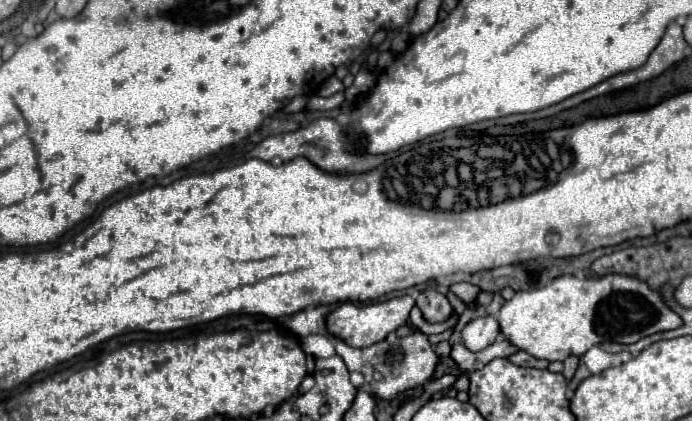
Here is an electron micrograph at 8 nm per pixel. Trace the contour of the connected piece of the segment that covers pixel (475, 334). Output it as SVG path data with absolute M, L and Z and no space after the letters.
M484 316L484 318L476 318L472 322L468 322L462 330L462 344L472 350L478 352L486 346L490 346L496 338L498 338L498 322L494 316Z

